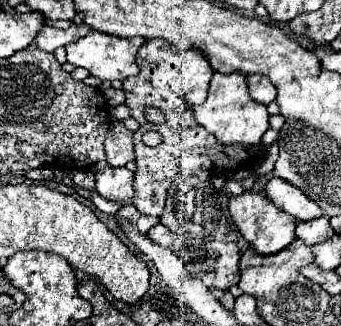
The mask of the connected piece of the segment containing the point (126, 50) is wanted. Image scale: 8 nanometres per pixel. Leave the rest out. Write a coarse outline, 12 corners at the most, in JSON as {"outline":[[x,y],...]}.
{"outline":[[99,31],[65,45],[67,61],[103,81],[139,73],[145,41]]}

